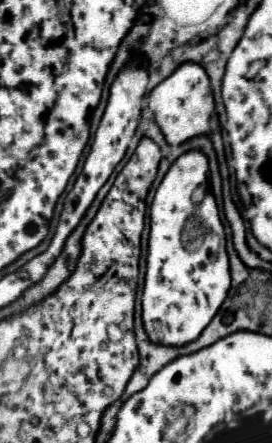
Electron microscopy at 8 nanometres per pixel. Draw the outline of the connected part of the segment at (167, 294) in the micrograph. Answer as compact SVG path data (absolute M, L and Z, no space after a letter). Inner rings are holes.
M201 150L181 154L161 180L151 204L151 232L147 250L142 321L151 342L183 346L193 342L221 308L231 287L225 232L215 198L207 192L201 204L191 200L193 192L207 182L209 162ZM191 228L207 230L193 236Z

